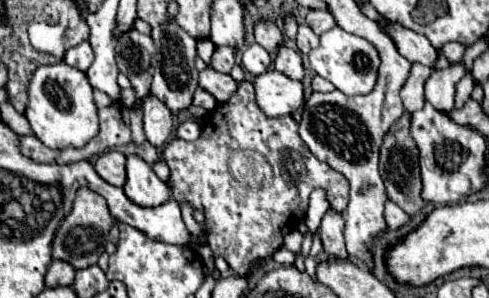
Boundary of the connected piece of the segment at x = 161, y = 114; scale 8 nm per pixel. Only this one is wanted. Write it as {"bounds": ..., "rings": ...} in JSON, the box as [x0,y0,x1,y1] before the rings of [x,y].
{"bounds":[143,95,173,147],"rings":[[[149,95],[143,101],[143,123],[145,123],[145,135],[149,143],[153,143],[155,147],[167,143],[173,131],[173,115],[169,107],[155,95]]]}

